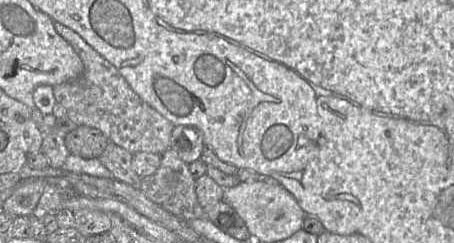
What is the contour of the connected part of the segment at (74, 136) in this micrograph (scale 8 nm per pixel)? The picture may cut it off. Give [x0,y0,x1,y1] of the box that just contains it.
[64,126,111,159]

